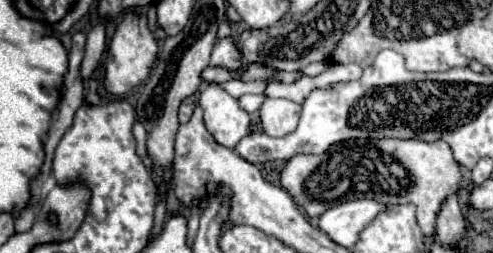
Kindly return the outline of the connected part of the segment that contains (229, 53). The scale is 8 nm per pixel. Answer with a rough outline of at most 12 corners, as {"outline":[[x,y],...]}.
{"outline":[[231,37],[217,41],[209,65],[241,69],[241,53]]}

